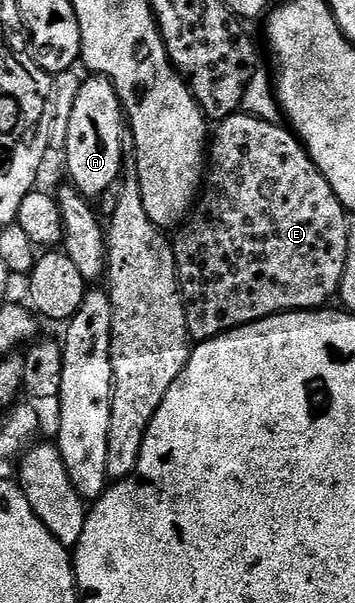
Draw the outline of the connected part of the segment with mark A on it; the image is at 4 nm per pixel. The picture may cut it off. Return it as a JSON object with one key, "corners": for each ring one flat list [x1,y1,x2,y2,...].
{"corners":[[85,77,74,100,74,112,70,112,70,132,62,151,62,157,68,161,71,185,85,198,99,200,110,187,121,181,126,153,122,148,122,136,125,133,126,115,116,86,109,78]]}

